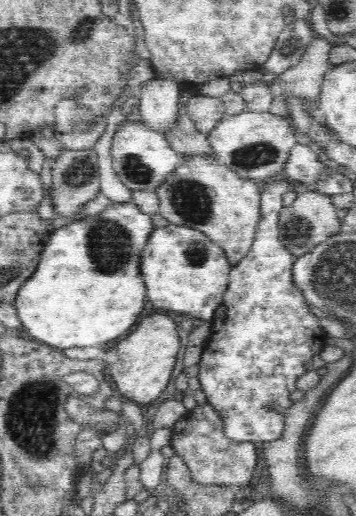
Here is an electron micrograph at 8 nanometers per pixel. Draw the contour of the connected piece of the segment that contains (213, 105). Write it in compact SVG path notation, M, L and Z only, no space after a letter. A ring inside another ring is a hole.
M196 95L186 104L187 114L191 116L196 128L209 133L226 116L225 106L221 98Z

